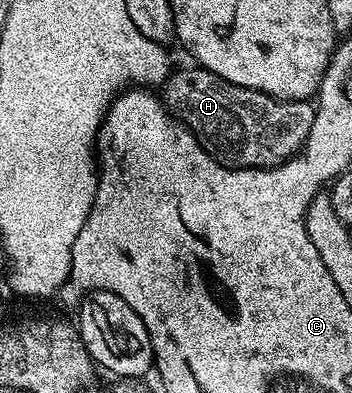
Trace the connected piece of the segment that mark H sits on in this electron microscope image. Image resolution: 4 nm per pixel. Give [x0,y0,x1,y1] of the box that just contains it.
[162,69,316,170]

